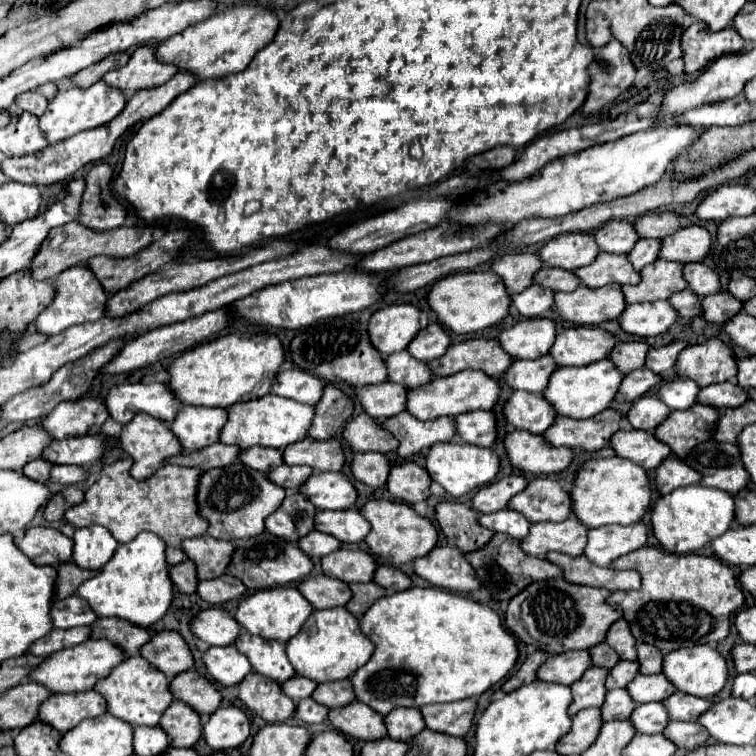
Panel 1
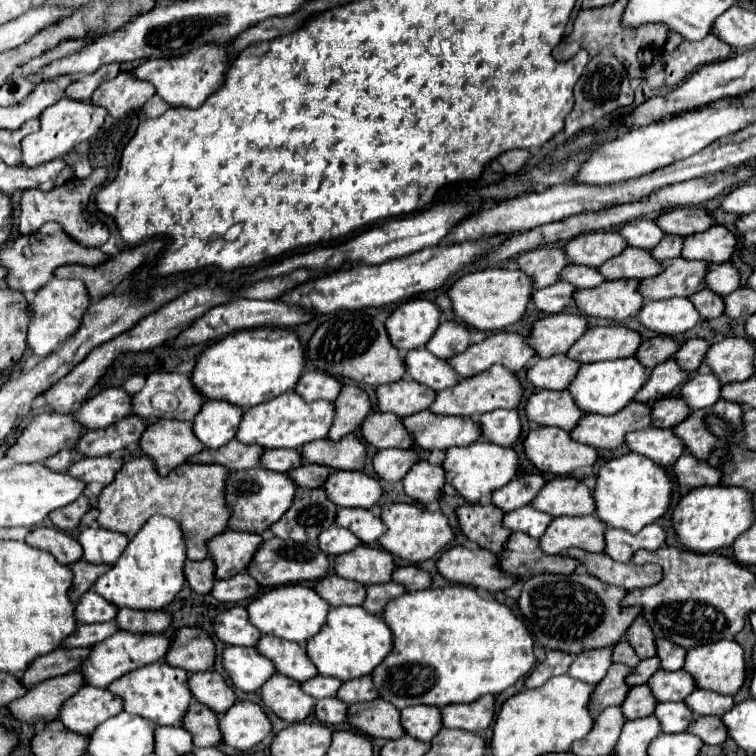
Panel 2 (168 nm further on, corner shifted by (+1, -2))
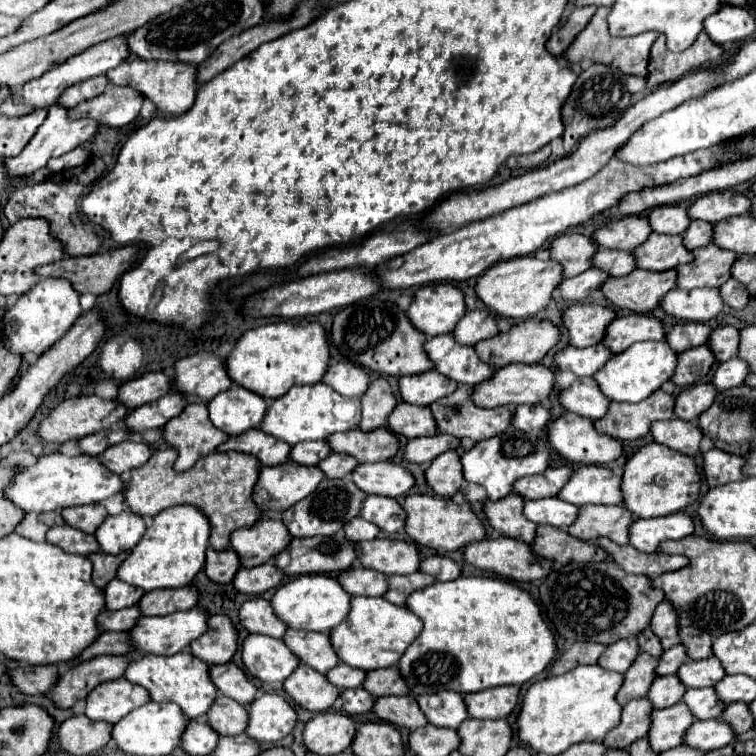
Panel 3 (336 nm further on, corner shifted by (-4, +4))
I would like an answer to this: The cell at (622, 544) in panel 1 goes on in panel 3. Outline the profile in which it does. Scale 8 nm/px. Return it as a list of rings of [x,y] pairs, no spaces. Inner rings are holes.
[[[679,511],[669,517],[655,519],[635,519],[633,527],[629,527],[629,543],[637,551],[655,553],[661,541],[667,539],[683,539],[693,533],[693,521],[687,513]]]

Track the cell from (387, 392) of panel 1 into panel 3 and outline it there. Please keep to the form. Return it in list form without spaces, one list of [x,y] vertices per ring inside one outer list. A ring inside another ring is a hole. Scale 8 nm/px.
[[[425,371],[419,375],[407,375],[399,379],[399,393],[405,403],[411,405],[431,405],[433,401],[447,397],[457,389],[457,383],[447,379],[437,371]]]

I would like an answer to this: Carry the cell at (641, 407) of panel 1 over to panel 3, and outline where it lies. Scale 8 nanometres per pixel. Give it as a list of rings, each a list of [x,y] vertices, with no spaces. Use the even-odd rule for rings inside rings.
[[[697,383],[697,385],[685,387],[675,397],[675,417],[685,421],[697,421],[697,417],[713,403],[715,393],[717,391],[711,383]]]

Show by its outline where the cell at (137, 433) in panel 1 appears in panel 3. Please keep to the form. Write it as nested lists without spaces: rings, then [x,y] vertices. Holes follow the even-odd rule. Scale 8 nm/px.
[[[189,403],[177,417],[169,419],[163,427],[163,437],[179,453],[173,465],[177,471],[193,467],[199,457],[213,453],[229,439],[229,435],[225,437],[213,427],[203,403]]]

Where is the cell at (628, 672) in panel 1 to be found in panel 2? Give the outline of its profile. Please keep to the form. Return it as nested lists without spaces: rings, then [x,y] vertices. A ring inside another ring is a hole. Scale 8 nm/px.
[[[660,657],[644,659],[638,667],[634,667],[632,675],[628,677],[628,683],[630,683],[632,687],[634,687],[634,685],[644,685],[658,669],[660,669]]]

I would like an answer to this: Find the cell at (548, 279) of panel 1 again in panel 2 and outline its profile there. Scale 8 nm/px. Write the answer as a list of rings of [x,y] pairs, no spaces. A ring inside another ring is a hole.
[[[568,265],[562,271],[562,281],[572,283],[578,289],[586,289],[586,287],[596,287],[600,283],[604,283],[604,275],[594,269],[594,267],[584,267],[584,265]]]

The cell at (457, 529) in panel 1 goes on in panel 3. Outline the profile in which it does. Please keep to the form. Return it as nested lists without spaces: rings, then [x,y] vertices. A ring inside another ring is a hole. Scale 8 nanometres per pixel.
[[[515,493],[503,497],[501,501],[485,501],[483,505],[483,513],[487,515],[487,521],[493,529],[501,531],[505,537],[531,543],[537,525],[527,521],[521,509],[523,509],[523,499]]]

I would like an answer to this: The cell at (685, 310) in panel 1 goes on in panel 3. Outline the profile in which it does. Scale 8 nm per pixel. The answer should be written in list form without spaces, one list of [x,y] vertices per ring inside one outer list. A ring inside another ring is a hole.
[[[729,279],[725,285],[721,285],[719,293],[721,293],[721,299],[725,301],[725,305],[729,305],[731,309],[741,309],[751,299],[751,293],[747,291],[747,287],[737,283],[735,279]]]

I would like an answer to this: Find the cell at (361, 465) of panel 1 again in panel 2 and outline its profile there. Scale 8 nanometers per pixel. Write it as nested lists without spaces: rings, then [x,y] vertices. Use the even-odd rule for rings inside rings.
[[[382,449],[374,455],[374,469],[380,479],[388,483],[402,481],[402,477],[420,461],[418,449]]]

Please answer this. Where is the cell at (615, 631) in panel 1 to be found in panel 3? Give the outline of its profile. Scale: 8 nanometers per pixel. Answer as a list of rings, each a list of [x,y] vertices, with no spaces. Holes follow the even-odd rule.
[[[663,601],[661,605],[657,605],[649,629],[655,633],[655,637],[661,641],[663,649],[669,649],[673,645],[679,643],[679,635],[677,635],[677,613],[675,609]]]

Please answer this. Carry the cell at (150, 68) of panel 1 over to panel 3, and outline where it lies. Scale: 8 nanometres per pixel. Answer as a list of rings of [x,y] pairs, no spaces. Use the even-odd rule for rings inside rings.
[[[109,85],[105,93],[71,107],[69,117],[71,119],[91,117],[109,127],[123,127],[139,115],[143,101],[145,97],[141,97],[141,93],[137,93],[135,89]]]

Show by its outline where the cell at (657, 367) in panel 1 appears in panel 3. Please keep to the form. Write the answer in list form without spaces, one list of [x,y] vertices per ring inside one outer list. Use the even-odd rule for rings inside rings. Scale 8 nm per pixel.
[[[719,327],[713,329],[707,341],[709,349],[713,349],[713,357],[717,359],[717,363],[731,359],[737,353],[737,345],[739,345],[739,329],[735,327]]]

